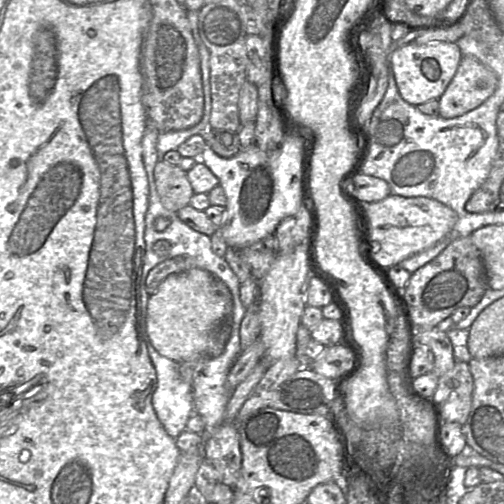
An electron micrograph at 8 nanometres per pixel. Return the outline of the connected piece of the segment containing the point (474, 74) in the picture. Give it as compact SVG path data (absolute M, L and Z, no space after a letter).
M463 56L452 81L438 99L439 116L461 116L488 99L497 87L496 73L472 56Z

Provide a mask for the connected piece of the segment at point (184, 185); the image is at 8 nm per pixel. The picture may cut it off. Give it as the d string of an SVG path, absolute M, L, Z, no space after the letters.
M159 159L154 168L154 178L161 203L166 209L176 213L189 205L194 192L187 172L180 166Z

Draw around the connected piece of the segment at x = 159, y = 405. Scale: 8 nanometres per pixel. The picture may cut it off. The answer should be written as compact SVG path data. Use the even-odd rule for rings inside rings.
M148 338L146 344L157 376L152 405L167 434L176 440L194 413L192 386L181 379L179 363L159 354Z

